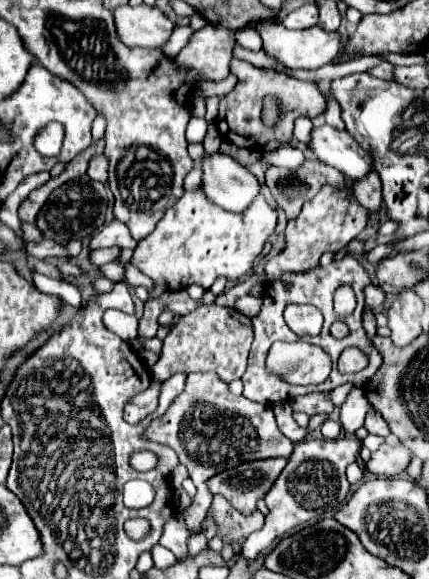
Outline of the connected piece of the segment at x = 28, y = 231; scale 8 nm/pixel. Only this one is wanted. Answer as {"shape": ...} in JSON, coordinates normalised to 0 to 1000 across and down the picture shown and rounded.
{"shape":[[[51,382],[51,413],[56,416],[93,416],[98,413],[98,402],[84,389],[65,389]]]}

